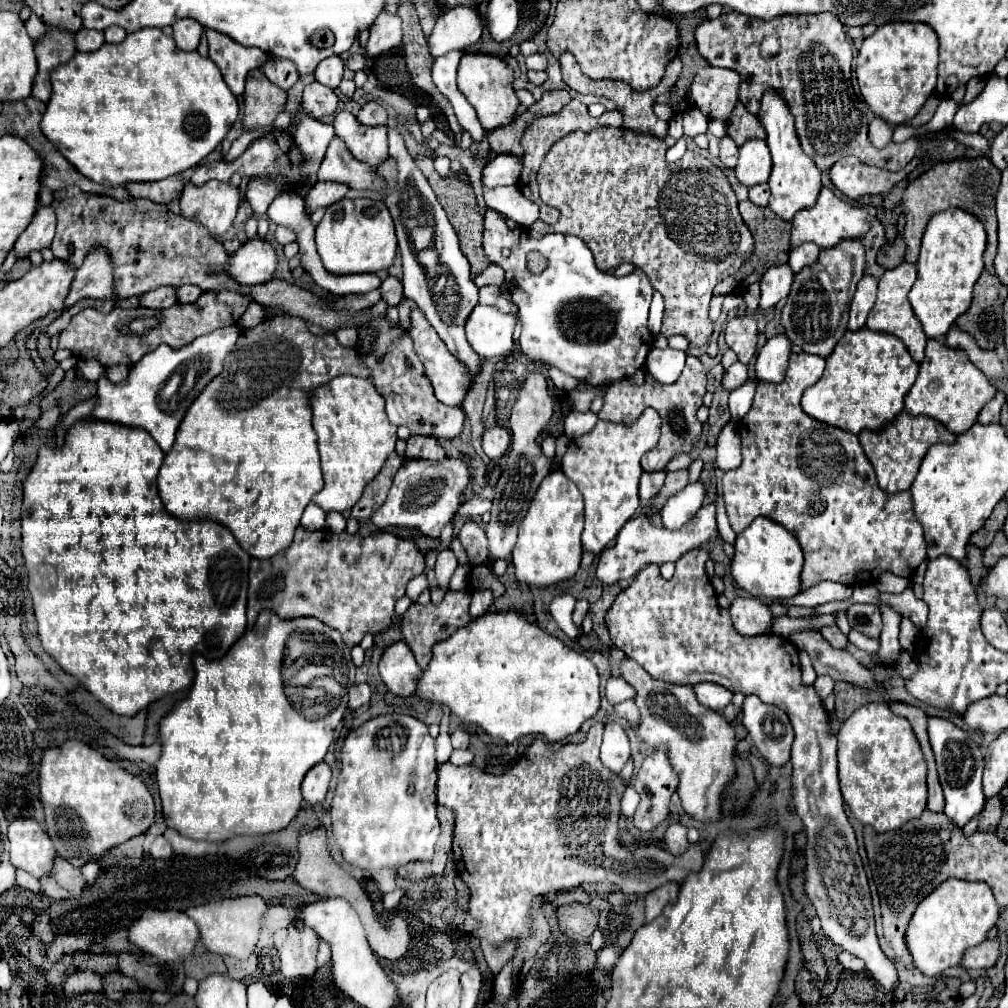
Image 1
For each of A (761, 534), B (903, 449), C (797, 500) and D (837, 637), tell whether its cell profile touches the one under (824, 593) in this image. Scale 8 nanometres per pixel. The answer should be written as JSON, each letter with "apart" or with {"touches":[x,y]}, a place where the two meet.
{"A":{"touches":[789,597]},"B":"apart","C":{"touches":[827,580]},"D":"apart"}

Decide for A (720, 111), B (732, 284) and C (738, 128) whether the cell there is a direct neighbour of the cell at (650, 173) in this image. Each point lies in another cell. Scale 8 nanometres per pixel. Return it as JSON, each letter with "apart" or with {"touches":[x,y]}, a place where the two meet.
{"A":"apart","B":{"touches":[752,251]},"C":"apart"}

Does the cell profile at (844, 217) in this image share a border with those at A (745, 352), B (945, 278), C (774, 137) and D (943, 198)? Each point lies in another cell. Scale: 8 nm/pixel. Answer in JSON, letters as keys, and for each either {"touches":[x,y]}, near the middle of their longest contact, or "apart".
{"A":"apart","B":"apart","C":{"touches":[809,206]},"D":"apart"}

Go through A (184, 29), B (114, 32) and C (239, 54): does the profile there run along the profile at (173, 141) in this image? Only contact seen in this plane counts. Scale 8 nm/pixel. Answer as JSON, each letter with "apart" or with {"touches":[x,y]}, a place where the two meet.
{"A":{"touches":[179,48]},"B":{"touches":[117,43]},"C":{"touches":[222,76]}}

